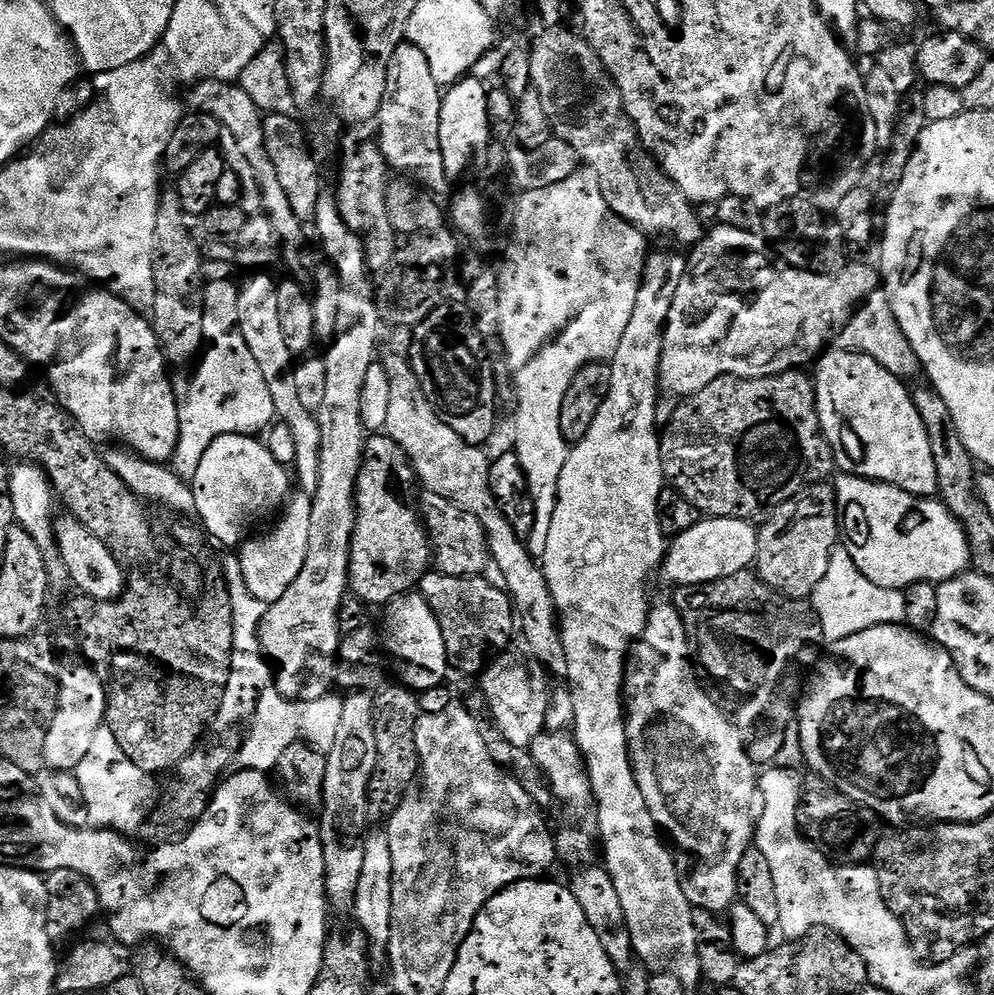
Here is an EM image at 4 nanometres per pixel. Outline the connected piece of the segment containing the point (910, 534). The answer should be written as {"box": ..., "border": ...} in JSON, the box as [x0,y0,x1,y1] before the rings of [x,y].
{"box":[835,474,972,589],"border":[[[840,474],[835,477],[836,510],[842,533],[842,547],[854,558],[854,566],[878,586],[906,589],[912,584],[926,582],[937,586],[969,571],[972,555],[960,521],[939,499],[915,496],[892,484],[864,480],[861,476]]]}

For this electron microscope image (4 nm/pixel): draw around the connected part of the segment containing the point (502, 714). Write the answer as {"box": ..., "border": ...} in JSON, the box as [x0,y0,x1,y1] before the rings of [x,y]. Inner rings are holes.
{"box":[479,651,548,749],"border":[[[501,651],[489,659],[479,677],[480,688],[484,691],[488,712],[492,715],[501,738],[516,748],[527,749],[534,738],[545,731],[547,724],[544,723],[548,720],[548,696],[544,692],[539,692],[535,682],[532,681],[532,672],[528,669],[529,657],[523,651],[522,653],[512,651]]]}

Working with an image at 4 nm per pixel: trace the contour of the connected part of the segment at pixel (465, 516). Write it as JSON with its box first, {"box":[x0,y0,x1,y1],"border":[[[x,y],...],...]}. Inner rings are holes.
{"box":[418,490,490,576],"border":[[[424,490],[418,496],[418,511],[421,521],[428,533],[431,551],[434,553],[434,564],[439,571],[448,576],[478,576],[484,564],[490,560],[488,539],[482,522],[474,518],[462,506],[442,498],[438,494]]]}

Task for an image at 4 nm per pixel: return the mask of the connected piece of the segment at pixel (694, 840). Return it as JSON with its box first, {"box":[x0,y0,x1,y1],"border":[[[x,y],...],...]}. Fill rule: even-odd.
{"box":[622,603,758,914],"border":[[[675,603],[660,604],[651,609],[648,614],[648,621],[644,626],[642,638],[637,639],[631,645],[628,659],[624,665],[624,691],[622,699],[625,706],[624,726],[626,732],[626,742],[628,743],[628,753],[630,762],[634,770],[634,778],[638,782],[638,790],[642,790],[642,798],[646,798],[646,806],[650,814],[656,820],[657,828],[672,835],[671,843],[681,848],[684,852],[689,852],[696,859],[696,865],[692,868],[692,873],[686,876],[682,883],[682,894],[686,894],[686,902],[693,908],[701,908],[707,912],[724,914],[737,901],[736,887],[738,886],[738,862],[742,859],[742,854],[753,847],[756,834],[756,822],[758,819],[758,792],[756,796],[756,772],[757,765],[753,764],[748,756],[748,751],[744,748],[742,738],[738,730],[728,721],[724,711],[719,704],[712,699],[706,691],[705,685],[698,679],[697,669],[690,659],[690,644],[688,648],[688,632],[684,629],[686,625],[685,617]]]}

